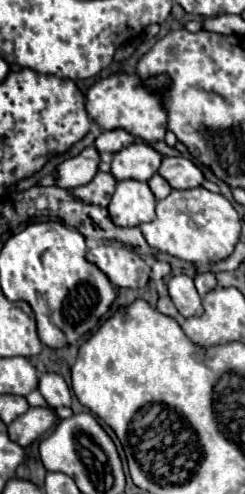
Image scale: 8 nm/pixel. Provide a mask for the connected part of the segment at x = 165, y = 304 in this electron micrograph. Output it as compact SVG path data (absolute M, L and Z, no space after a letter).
M160 298L156 308L158 308L162 314L166 314L166 316L170 316L170 318L174 318L174 320L178 320L178 322L182 324L182 320L184 320L184 318L180 316L180 312L176 310L176 306L172 304L172 300L170 300L170 298Z

